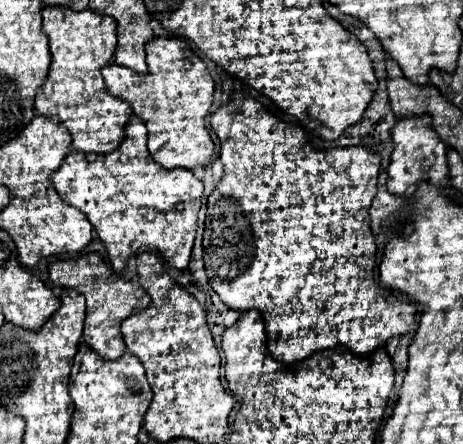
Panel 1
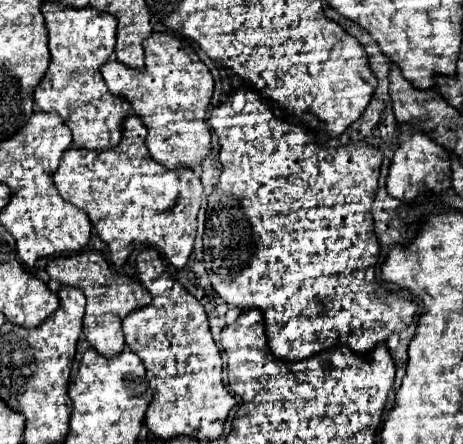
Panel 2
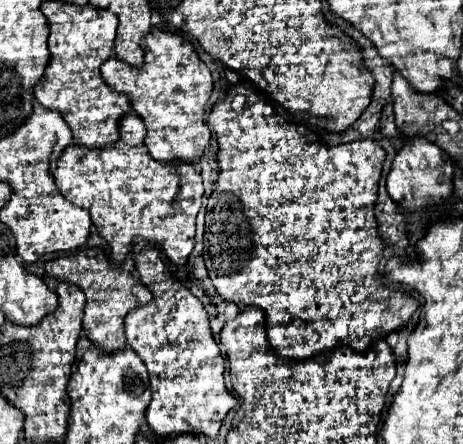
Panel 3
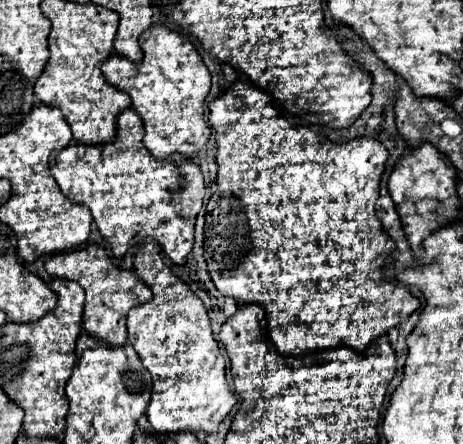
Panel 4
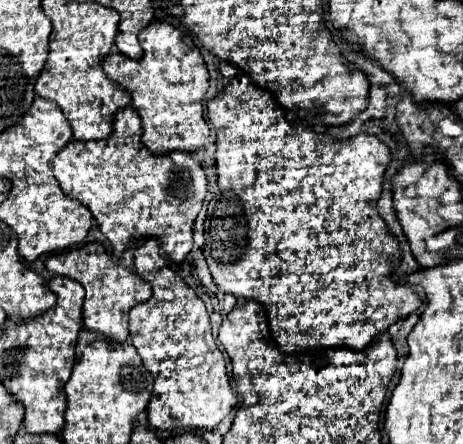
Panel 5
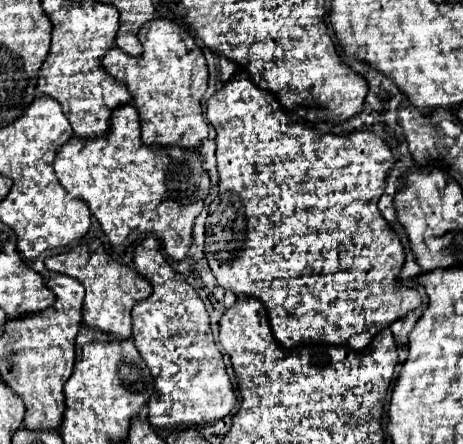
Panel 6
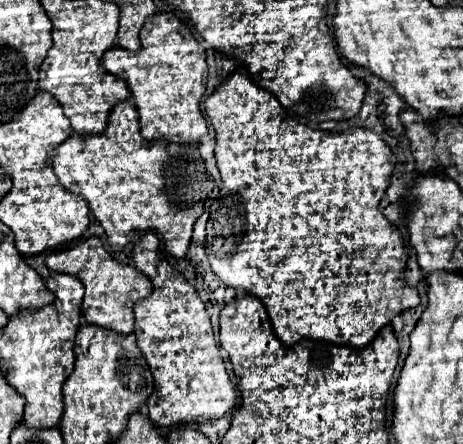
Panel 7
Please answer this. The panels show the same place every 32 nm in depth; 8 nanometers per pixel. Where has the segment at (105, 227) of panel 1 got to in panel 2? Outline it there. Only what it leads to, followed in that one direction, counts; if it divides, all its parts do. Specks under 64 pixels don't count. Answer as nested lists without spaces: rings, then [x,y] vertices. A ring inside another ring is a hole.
[[[128,116],[124,142],[112,152],[80,152],[70,148],[54,172],[54,184],[66,202],[88,214],[98,236],[106,242],[111,263],[118,270],[124,268],[136,248],[166,250],[170,264],[176,268],[186,266],[193,251],[204,188],[194,170],[168,170],[152,160],[146,148],[146,126],[138,116]]]

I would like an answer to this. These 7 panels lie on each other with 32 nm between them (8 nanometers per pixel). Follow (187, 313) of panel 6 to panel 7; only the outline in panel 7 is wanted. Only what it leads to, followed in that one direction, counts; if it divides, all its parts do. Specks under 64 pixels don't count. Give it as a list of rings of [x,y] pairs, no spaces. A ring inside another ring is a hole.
[[[152,232],[142,236],[134,246],[132,260],[136,270],[148,276],[154,286],[154,292],[134,306],[136,344],[142,350],[156,384],[148,398],[152,424],[174,426],[180,422],[206,422],[230,414],[236,408],[236,390],[214,342],[210,316],[198,292],[170,266],[162,254],[160,240]]]

